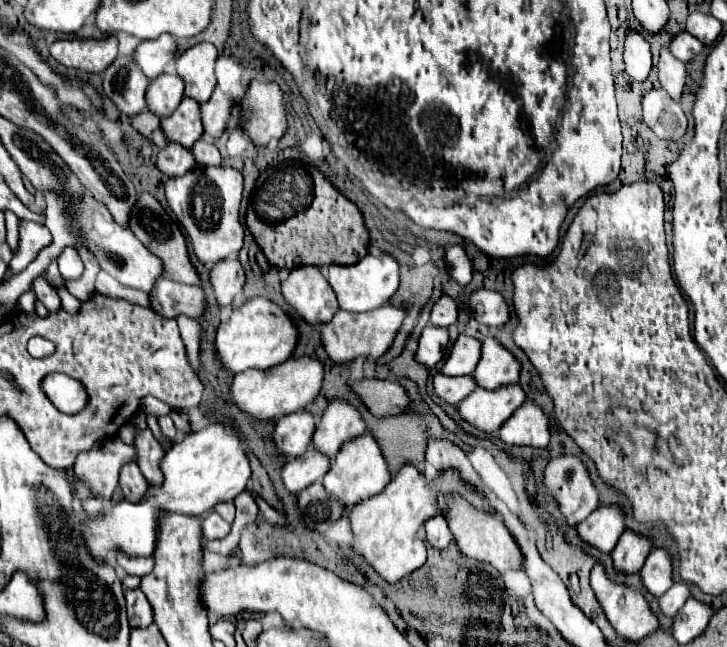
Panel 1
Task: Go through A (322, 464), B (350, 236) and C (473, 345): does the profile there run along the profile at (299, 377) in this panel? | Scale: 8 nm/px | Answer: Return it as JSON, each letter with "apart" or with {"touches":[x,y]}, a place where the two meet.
{"A":"apart","B":"apart","C":"apart"}

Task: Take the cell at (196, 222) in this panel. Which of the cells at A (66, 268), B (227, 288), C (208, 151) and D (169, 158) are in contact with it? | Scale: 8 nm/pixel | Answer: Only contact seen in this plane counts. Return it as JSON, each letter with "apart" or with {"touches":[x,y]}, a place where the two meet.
{"A":"apart","B":{"touches":[223,258]},"C":{"touches":[210,165]},"D":{"touches":[183,174]}}

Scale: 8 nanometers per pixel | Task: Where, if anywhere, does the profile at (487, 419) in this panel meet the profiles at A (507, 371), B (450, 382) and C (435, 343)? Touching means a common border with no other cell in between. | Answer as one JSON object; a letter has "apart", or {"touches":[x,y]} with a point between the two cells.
{"A":{"touches":[497,388]},"B":{"touches":[467,395]},"C":"apart"}

